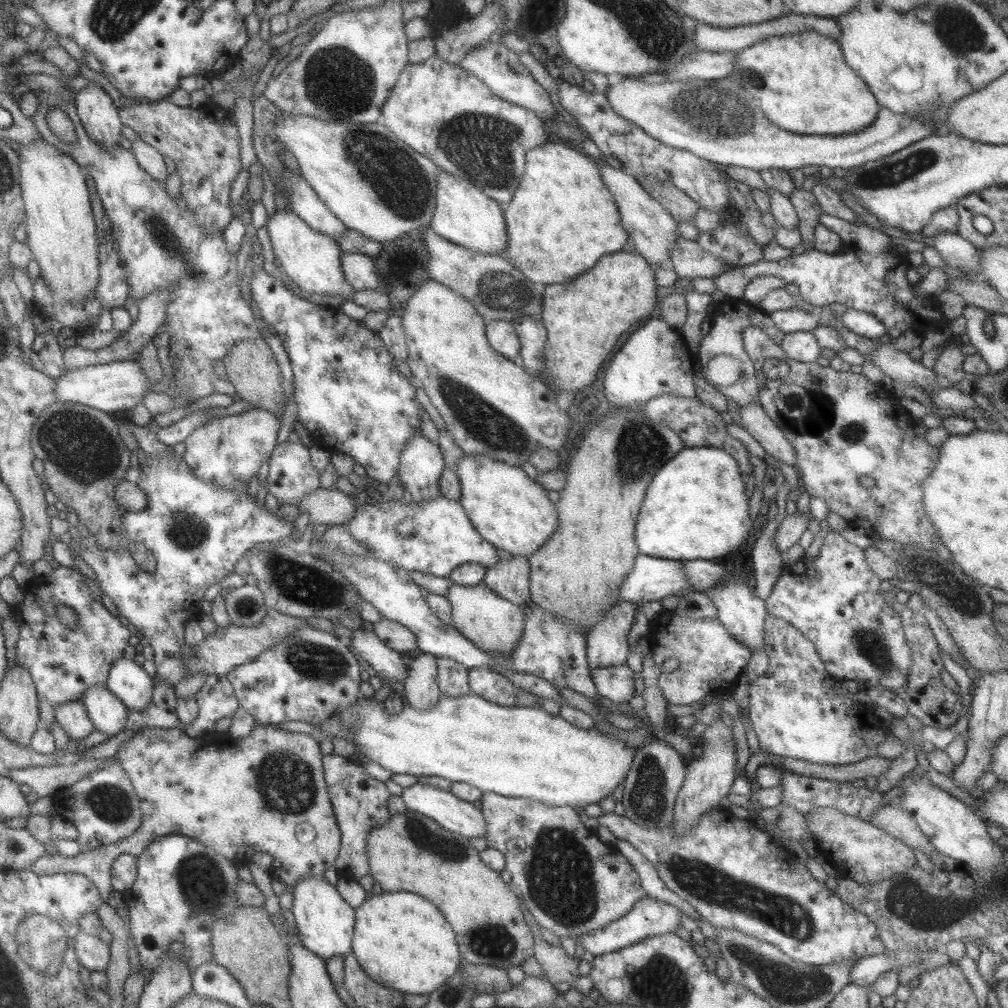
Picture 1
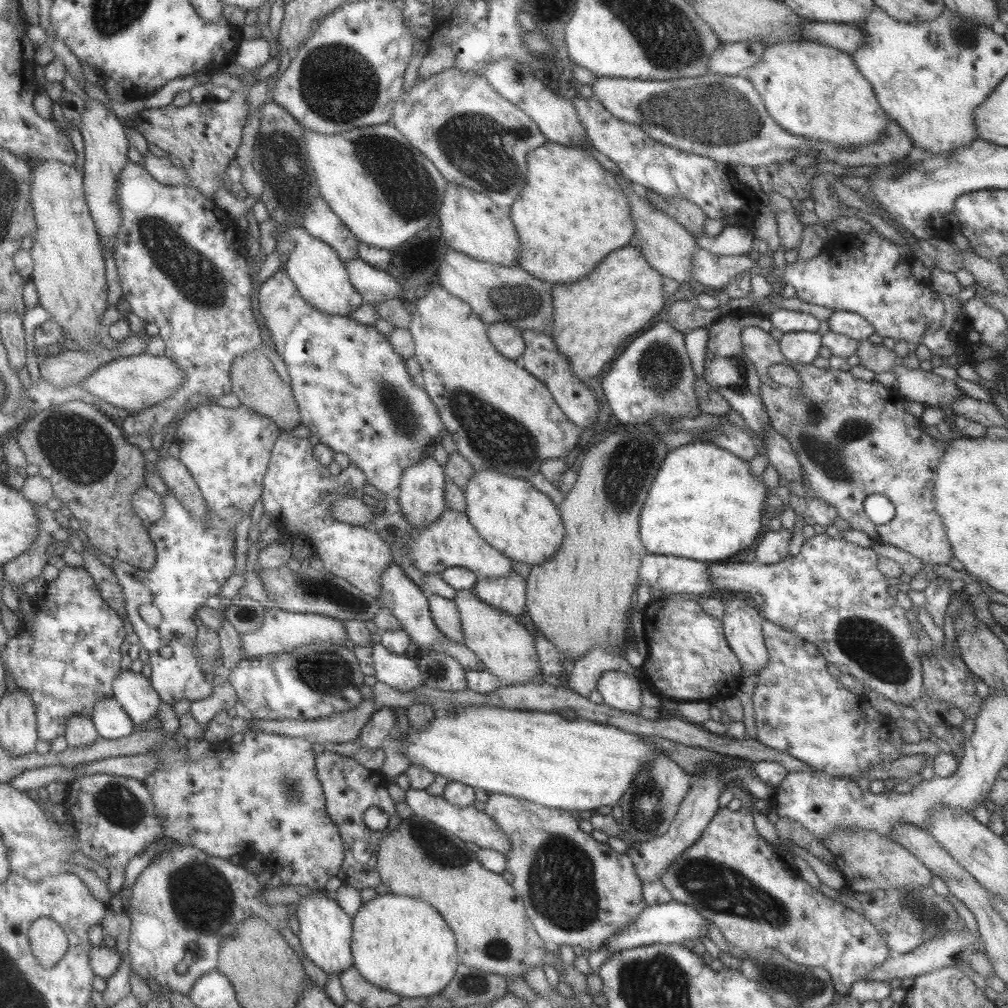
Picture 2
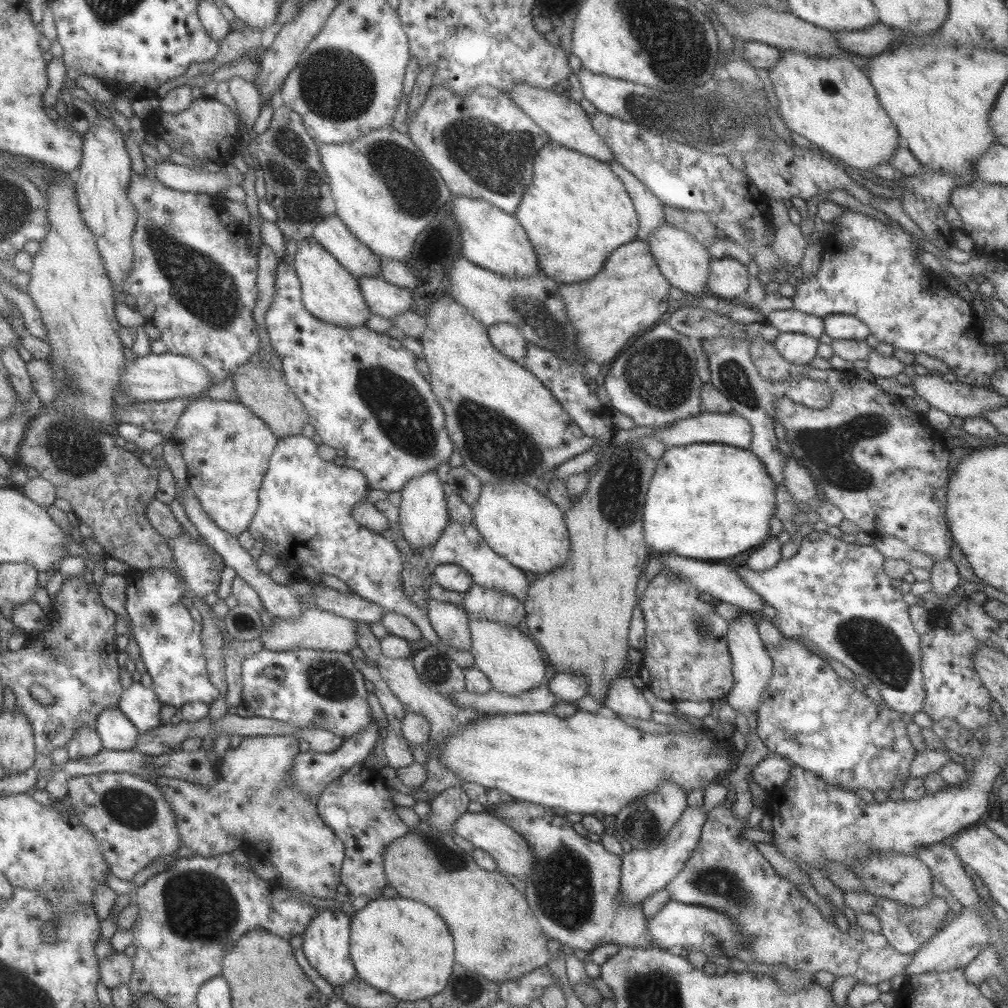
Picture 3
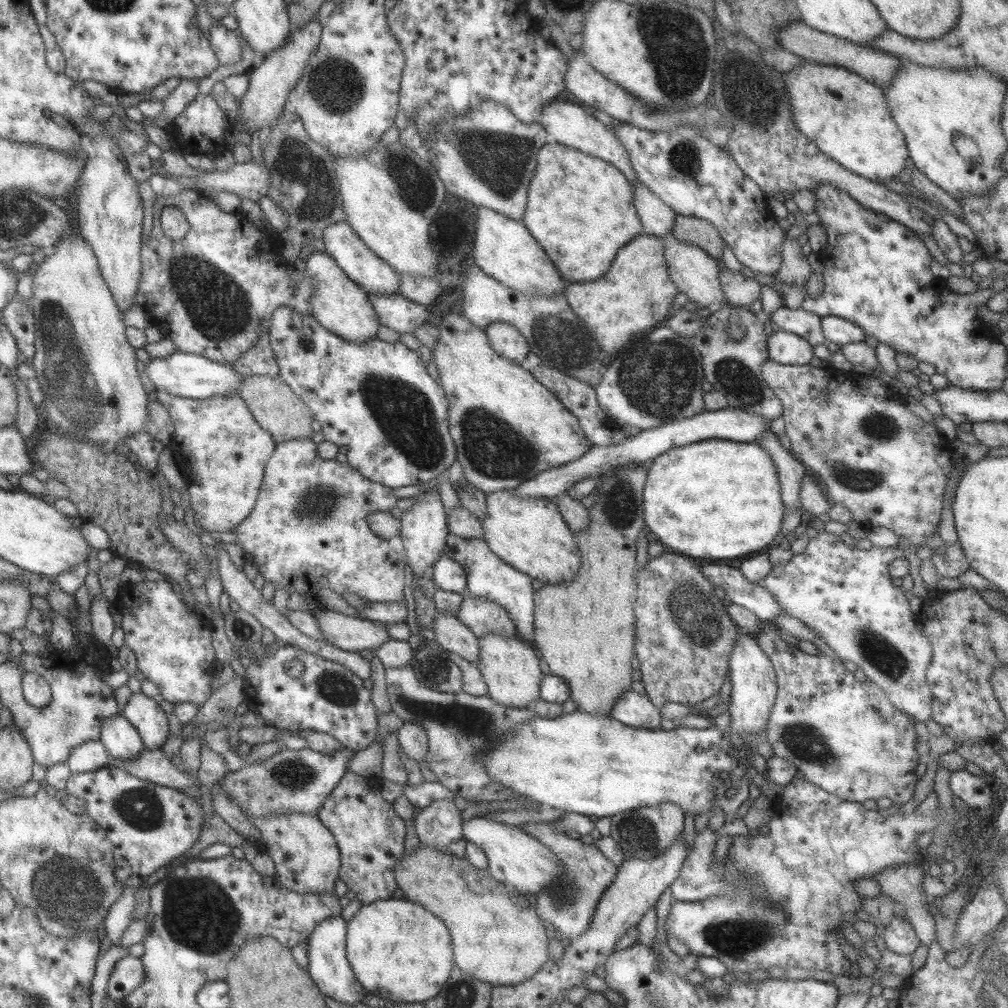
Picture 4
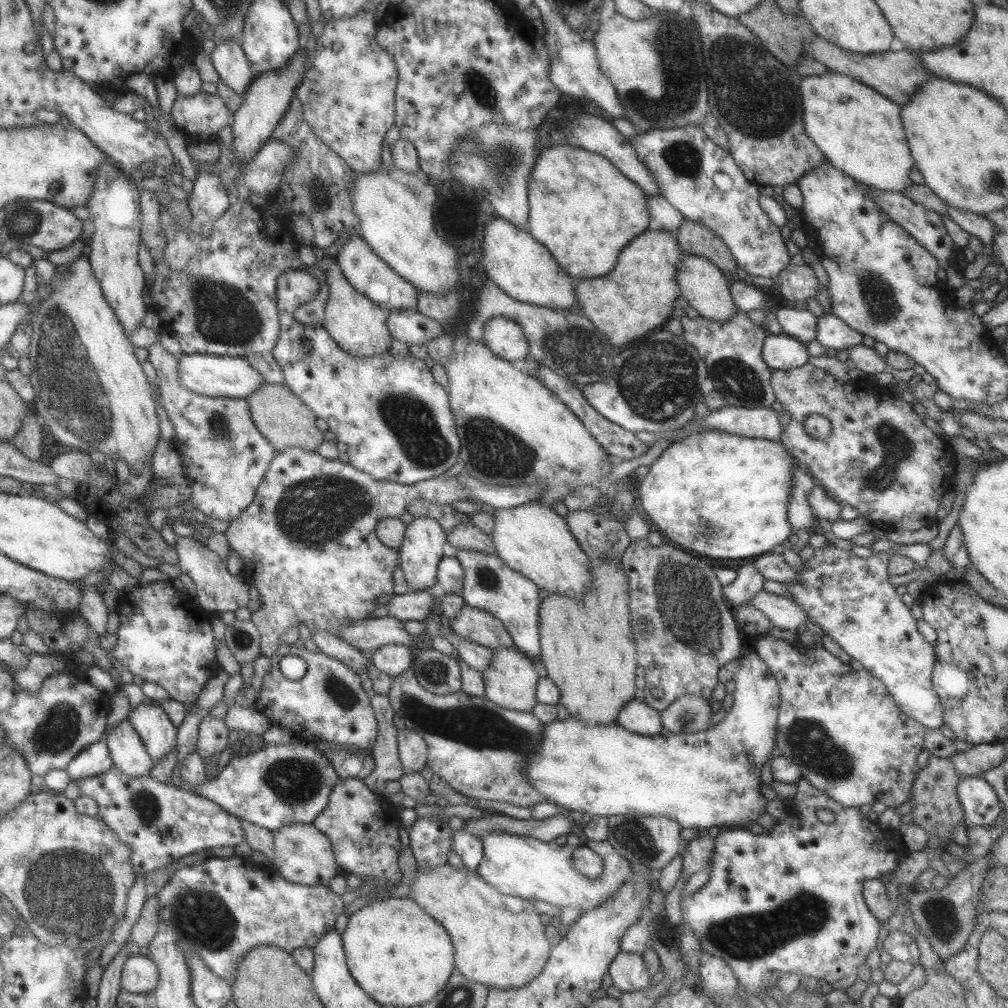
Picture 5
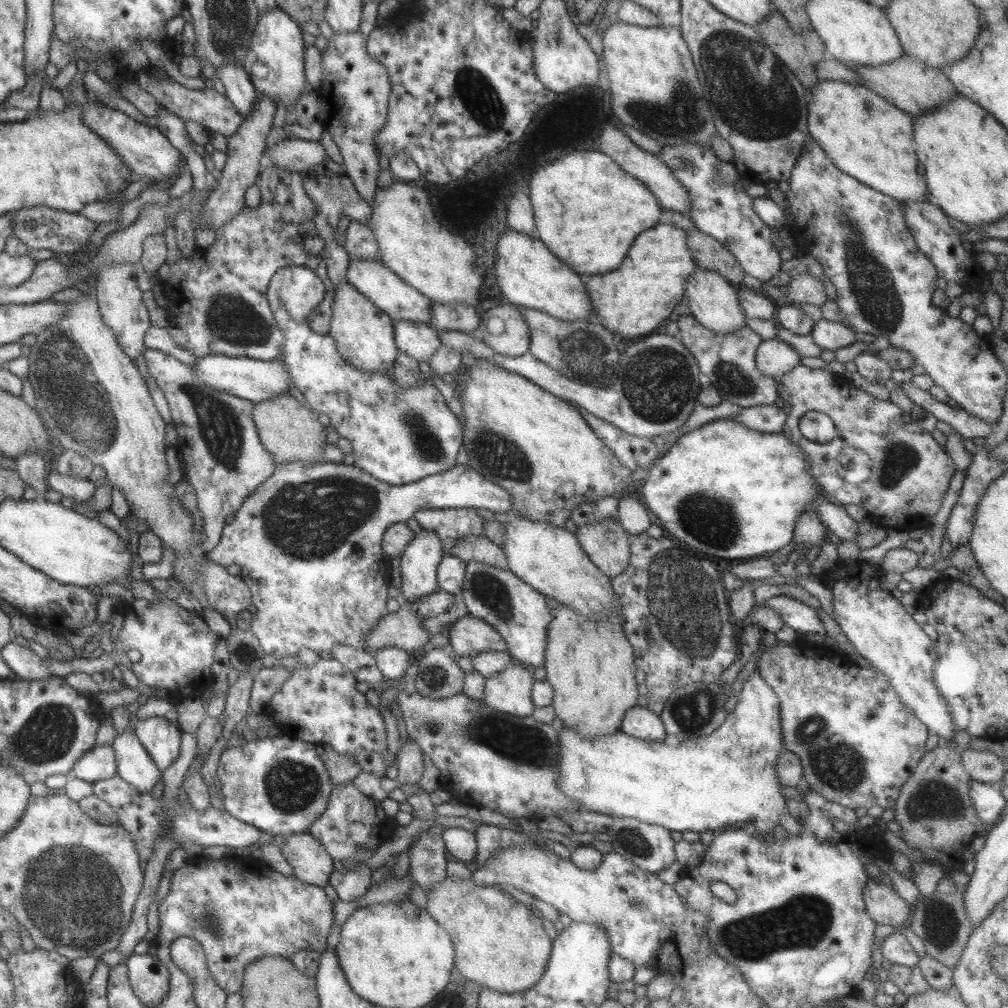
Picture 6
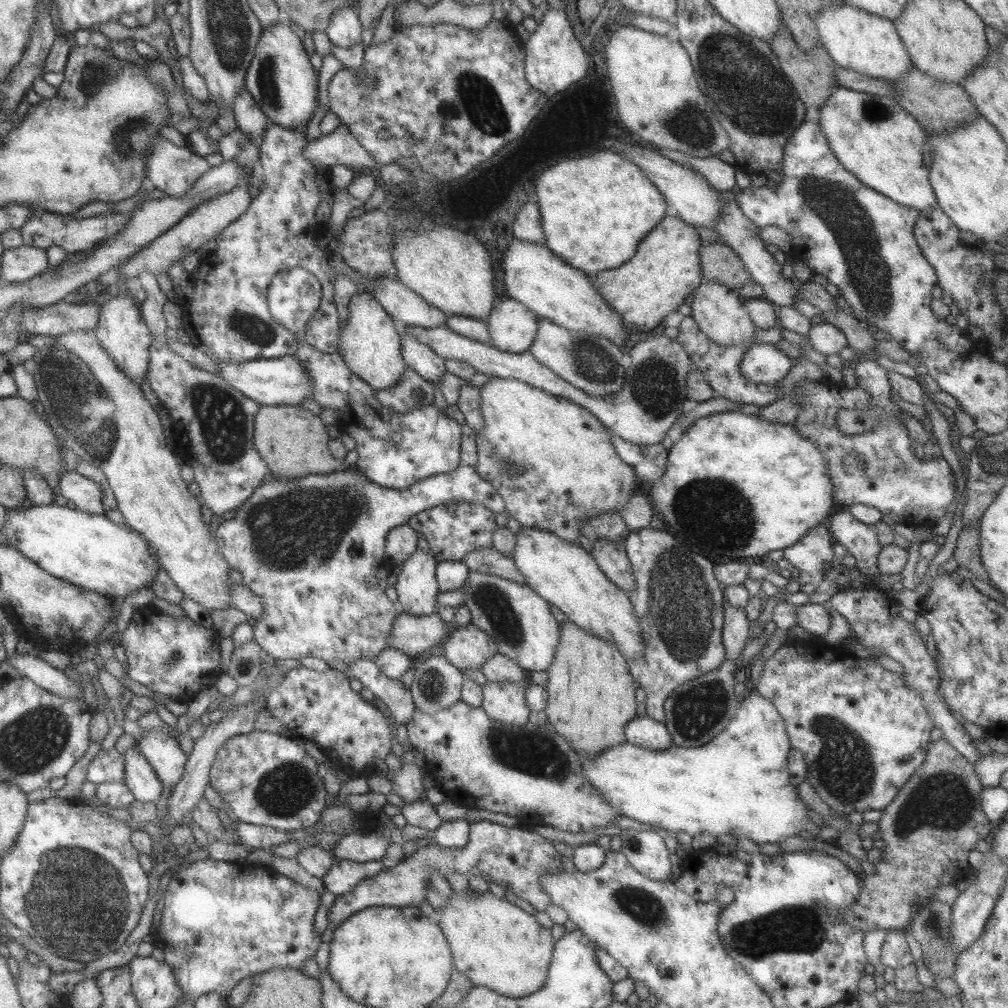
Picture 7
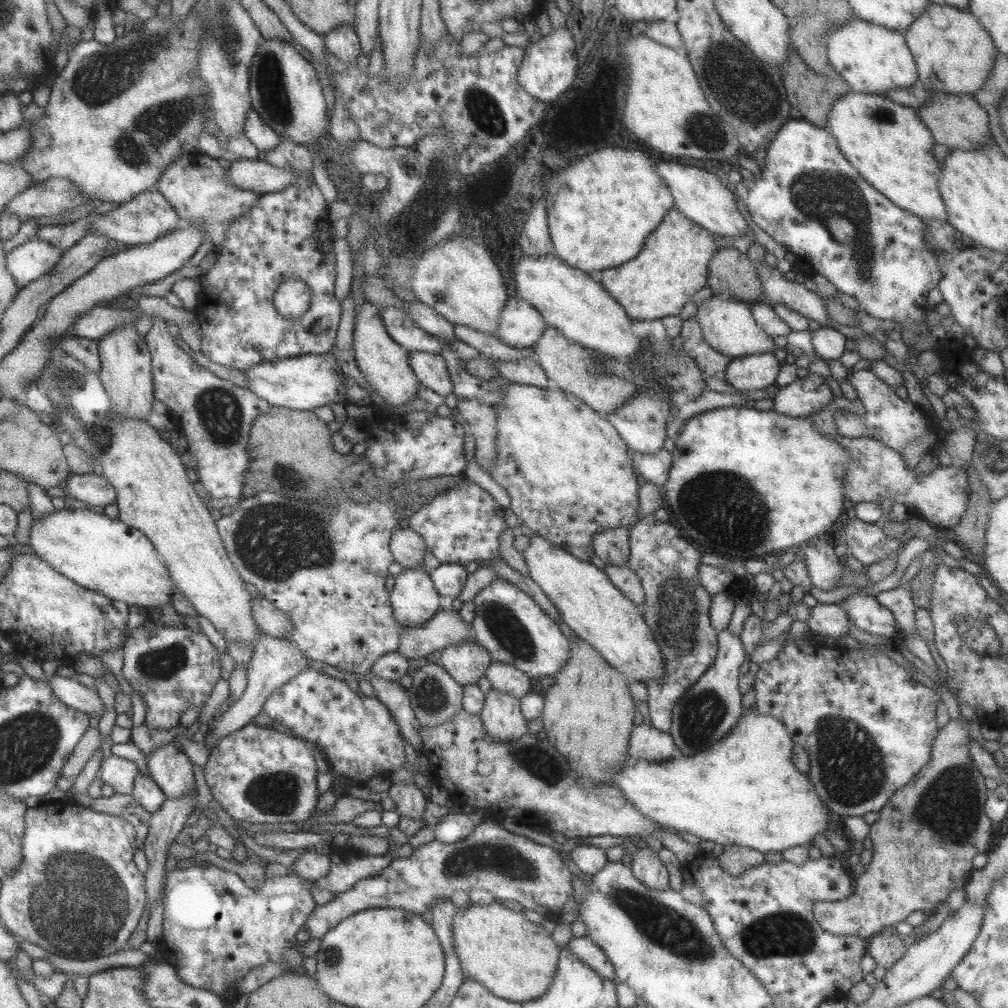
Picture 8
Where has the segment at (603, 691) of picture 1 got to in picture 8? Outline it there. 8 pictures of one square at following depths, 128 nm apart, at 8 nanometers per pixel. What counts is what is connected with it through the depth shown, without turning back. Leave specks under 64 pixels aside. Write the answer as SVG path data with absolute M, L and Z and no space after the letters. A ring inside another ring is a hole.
M650 724L633 726L628 741L627 755L632 760L662 762L677 754L671 735L652 728Z

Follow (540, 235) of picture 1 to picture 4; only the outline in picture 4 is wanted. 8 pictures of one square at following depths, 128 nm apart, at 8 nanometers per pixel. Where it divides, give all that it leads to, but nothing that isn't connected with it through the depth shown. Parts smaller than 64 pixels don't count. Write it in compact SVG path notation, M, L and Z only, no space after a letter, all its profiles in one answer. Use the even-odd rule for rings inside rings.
M546 142L537 151L536 160L537 170L535 170L535 174L533 174L533 178L531 178L531 184L529 184L529 192L527 192L526 200L527 204L525 212L523 212L522 223L525 225L529 235L534 238L535 242L537 242L539 247L545 252L545 255L548 256L552 266L559 272L561 279L565 280L567 283L597 280L599 276L603 276L603 274L607 272L607 268L609 268L609 264L611 264L615 252L617 252L623 244L628 244L633 237L640 235L641 222L637 216L635 207L633 206L633 190L631 190L631 182L628 181L612 164L557 142Z

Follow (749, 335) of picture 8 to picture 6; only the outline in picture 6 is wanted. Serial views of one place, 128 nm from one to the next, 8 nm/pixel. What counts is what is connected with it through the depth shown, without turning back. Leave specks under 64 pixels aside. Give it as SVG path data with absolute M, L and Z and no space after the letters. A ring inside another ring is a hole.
M695 264L694 272L685 280L684 287L691 315L696 322L709 328L713 333L725 335L746 324L746 317L738 304L737 288L733 288L732 284L717 272L703 270Z

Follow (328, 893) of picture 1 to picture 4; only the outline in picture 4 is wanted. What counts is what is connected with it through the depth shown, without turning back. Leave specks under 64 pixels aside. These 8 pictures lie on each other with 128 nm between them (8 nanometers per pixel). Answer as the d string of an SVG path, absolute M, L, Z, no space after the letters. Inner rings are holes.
M341 915L323 919L319 924L313 927L309 939L307 939L307 966L306 970L311 980L322 996L329 997L334 1001L351 1006L361 1003L361 996L365 990L359 981L355 978L351 965L345 956L345 934L346 922Z

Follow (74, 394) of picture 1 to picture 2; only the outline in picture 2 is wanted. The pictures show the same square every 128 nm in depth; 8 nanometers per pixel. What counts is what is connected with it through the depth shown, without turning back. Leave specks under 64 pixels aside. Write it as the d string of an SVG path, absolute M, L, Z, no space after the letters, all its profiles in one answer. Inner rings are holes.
M131 354L125 358L113 358L111 362L101 365L93 373L89 374L79 385L91 396L123 410L139 412L144 408L156 405L175 393L180 388L184 375L177 364L169 360L167 356L143 354Z

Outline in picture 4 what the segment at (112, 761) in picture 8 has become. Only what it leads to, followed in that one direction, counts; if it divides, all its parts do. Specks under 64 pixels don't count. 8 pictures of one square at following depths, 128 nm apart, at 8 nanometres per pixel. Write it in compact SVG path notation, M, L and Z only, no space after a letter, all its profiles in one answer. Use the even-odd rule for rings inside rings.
M85 740L69 752L65 764L73 774L89 772L99 767L106 767L110 758L99 740Z

